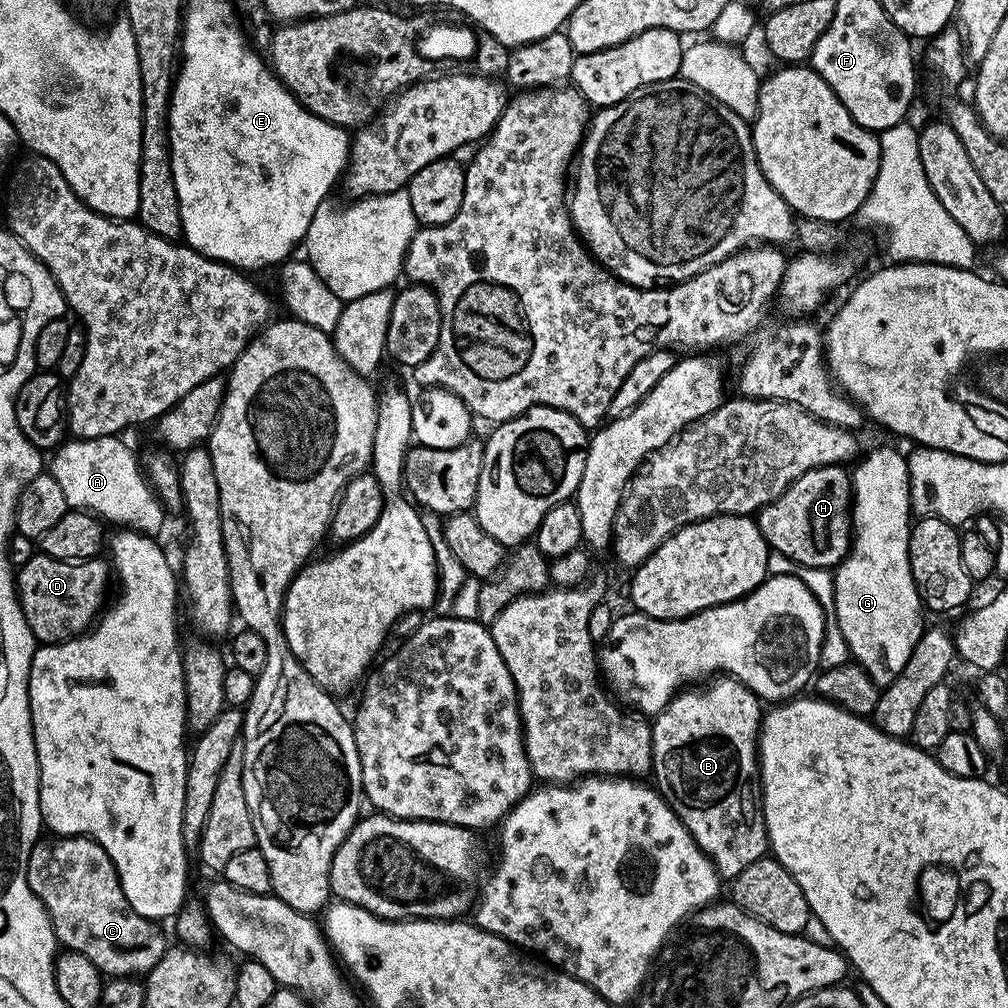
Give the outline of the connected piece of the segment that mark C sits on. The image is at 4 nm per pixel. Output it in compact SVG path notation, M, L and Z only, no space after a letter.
M61 836L59 838L52 838L49 844L44 843L45 842L38 842L32 848L32 853L28 859L28 881L30 882L30 890L34 890L34 894L40 899L42 906L48 912L48 917L52 920L52 928L56 931L57 941L59 941L65 949L77 952L78 954L86 954L86 958L90 958L90 962L94 962L94 966L99 968L105 977L132 978L137 974L147 974L147 972L159 962L164 953L166 941L164 941L164 932L160 929L163 927L161 927L157 921L148 920L132 909L128 901L125 885L121 884L118 874L116 873L116 867L112 865L112 859L106 854L104 847L88 836Z

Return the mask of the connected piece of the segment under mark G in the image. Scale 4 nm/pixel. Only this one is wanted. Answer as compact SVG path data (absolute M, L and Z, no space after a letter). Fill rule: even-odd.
M876 448L876 449L874 449L874 450L873 450L873 452L868 452L868 453L866 453L866 454L865 454L865 456L864 456L864 457L863 457L863 456L864 456L864 453L863 453L863 455L861 455L861 456L860 456L860 457L859 457L859 460L858 460L858 463L857 463L857 464L856 464L856 465L855 465L855 467L856 467L856 466L857 466L857 468L856 468L856 469L855 469L855 468L854 468L854 467L853 467L853 468L852 468L852 469L851 469L851 472L850 472L850 475L851 475L851 478L852 478L852 534L853 534L853 538L852 538L852 546L851 546L851 549L850 549L850 551L849 551L849 553L848 553L848 556L847 556L847 557L846 557L846 559L845 559L845 560L843 560L843 562L842 562L842 563L840 563L840 565L839 565L839 566L838 566L838 567L837 567L837 568L836 568L836 569L835 569L835 572L834 572L834 579L835 579L835 581L836 581L836 602L835 602L835 605L834 605L834 613L835 613L835 612L836 612L836 616L834 616L834 623L835 623L835 624L836 624L836 625L838 625L838 627L839 627L839 628L840 628L840 629L841 629L841 630L842 630L842 638L846 638L846 642L847 642L847 643L848 643L848 651L849 651L849 653L850 653L850 656L851 656L851 659L852 659L852 660L853 660L853 661L855 661L855 663L857 663L857 664L860 664L860 665L862 665L862 667L864 667L864 669L865 669L865 670L867 670L867 672L868 672L868 673L869 673L869 674L870 674L870 675L871 675L871 676L872 676L872 677L873 677L873 678L874 678L874 682L875 682L875 683L876 683L876 684L878 684L878 685L881 685L881 686L883 686L883 685L886 685L886 684L889 684L889 683L890 683L890 682L894 682L894 678L898 678L898 674L902 674L902 666L906 666L906 662L910 662L910 654L911 654L911 653L912 653L912 651L913 651L913 650L914 650L914 646L915 646L915 645L916 645L916 644L917 644L917 643L918 643L918 641L919 641L919 640L920 640L920 634L921 634L921 631L922 631L922 625L920 625L920 612L921 612L921 613L922 613L922 601L921 601L921 599L920 599L920 595L919 595L919 594L918 594L918 590L917 590L917 589L916 589L916 583L915 583L915 582L914 582L914 578L913 578L913 577L912 577L912 571L911 571L911 570L910 570L910 558L909 558L909 557L908 557L908 543L909 543L909 542L910 542L910 534L911 534L911 533L912 533L912 526L913 526L913 520L914 520L914 513L913 513L913 510L912 510L912 501L911 501L911 500L909 500L909 499L907 499L907 497L908 497L908 495L909 495L909 494L910 494L910 486L909 486L909 485L908 485L908 484L907 484L907 483L906 483L906 482L904 482L904 481L907 481L907 479L908 479L908 458L907 458L907 455L905 455L905 453L904 453L904 452L903 452L903 451L902 451L902 452L901 452L901 453L900 453L900 452L899 452L899 450L898 450L898 449L896 449L896 448ZM868 480L872 480L872 488L864 488L864 487L866 487L866 486L867 486L867 484L868 484ZM888 480L900 480L900 482L904 482L904 483L901 483L901 484L900 484L900 496L901 496L901 497L904 497L904 499L901 499L901 500L902 500L902 502L901 502L901 504L900 504L900 512L892 512L892 511L894 511L894 510L895 510L895 508L896 508L896 488L895 488L895 486L894 486L894 485L892 485L892 484L891 484L891 482L890 482L890 481L888 481Z

